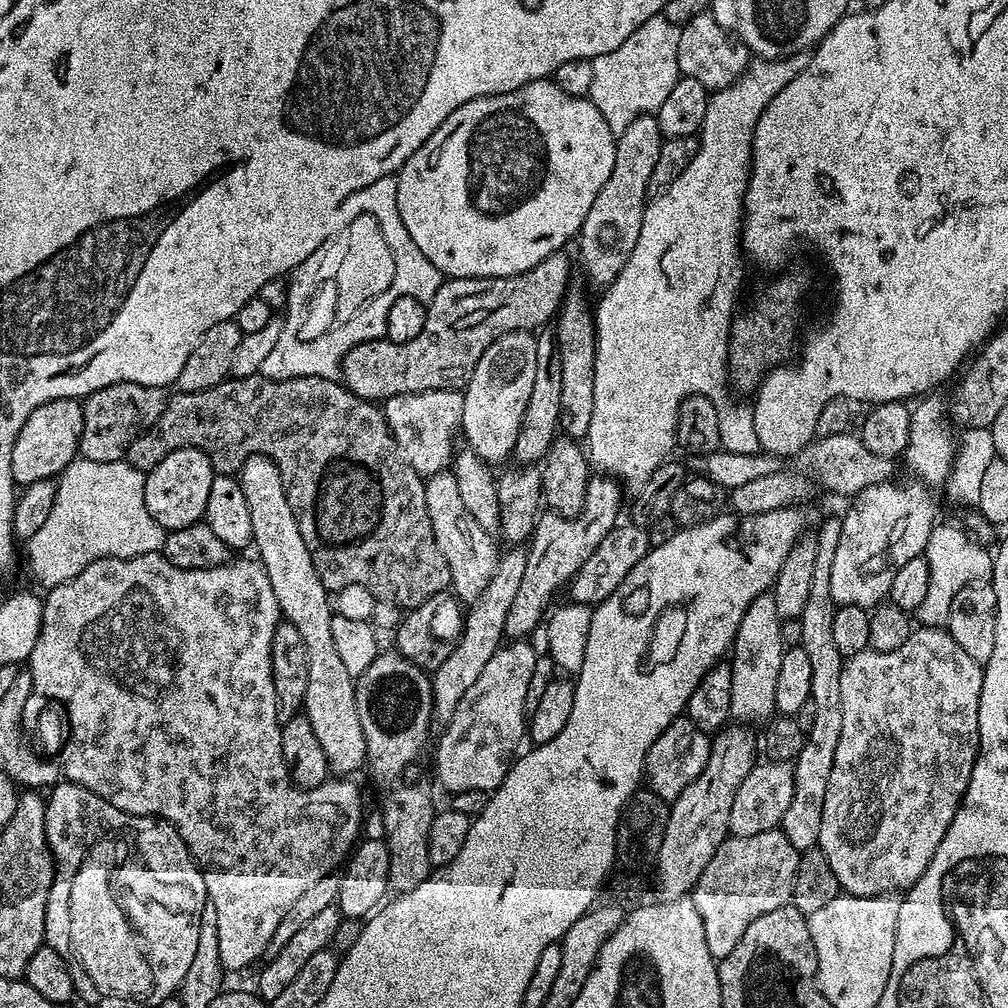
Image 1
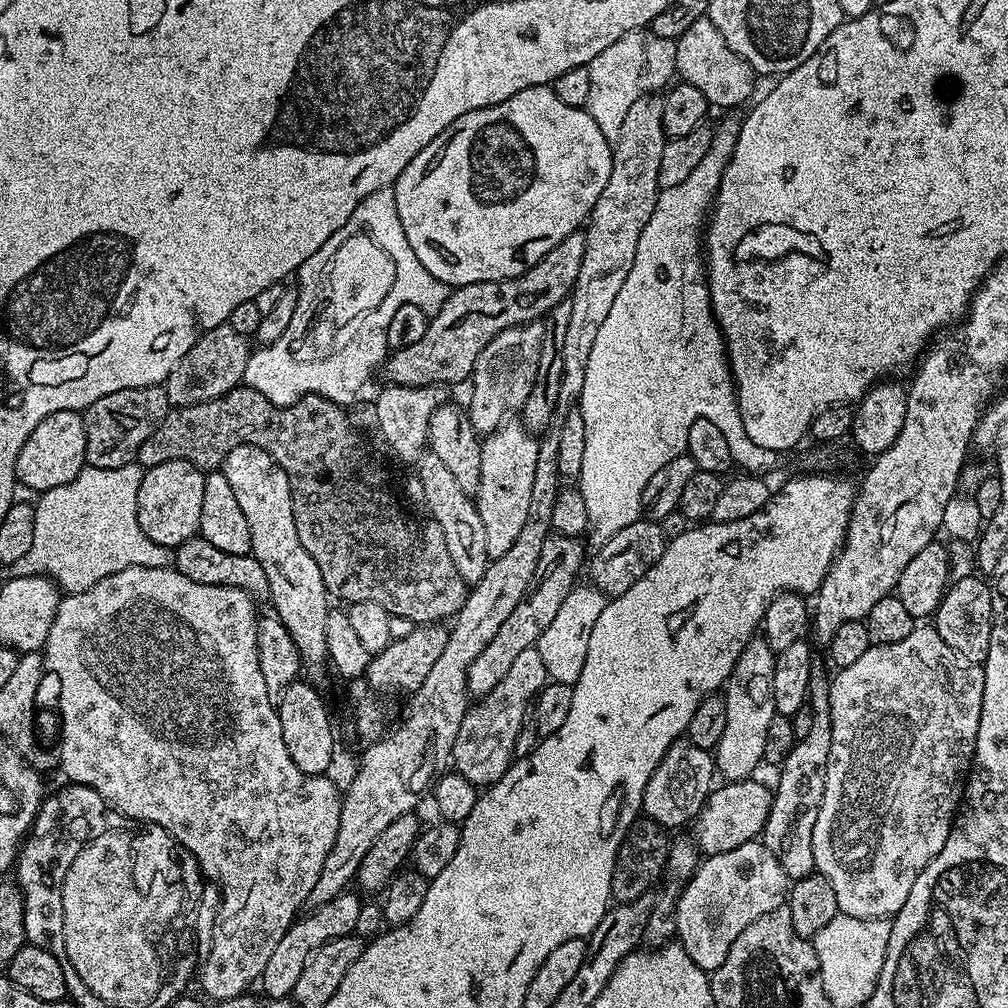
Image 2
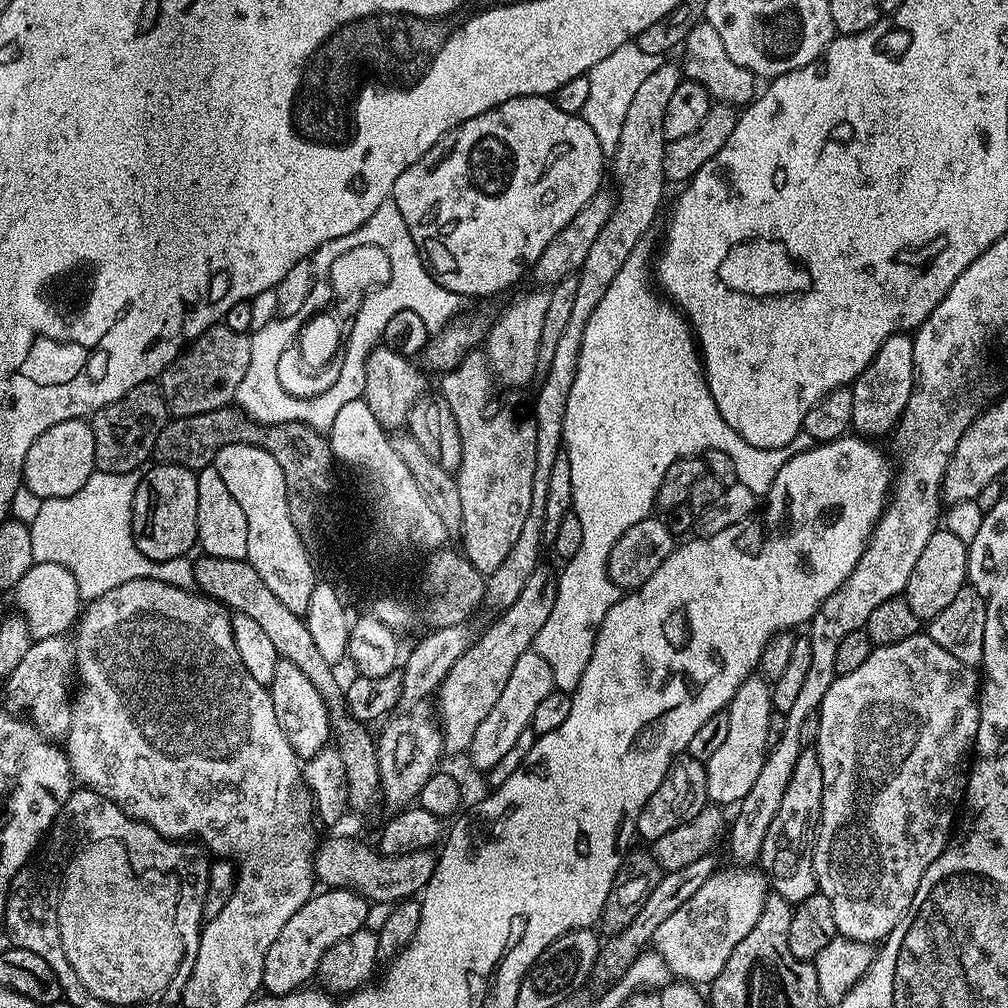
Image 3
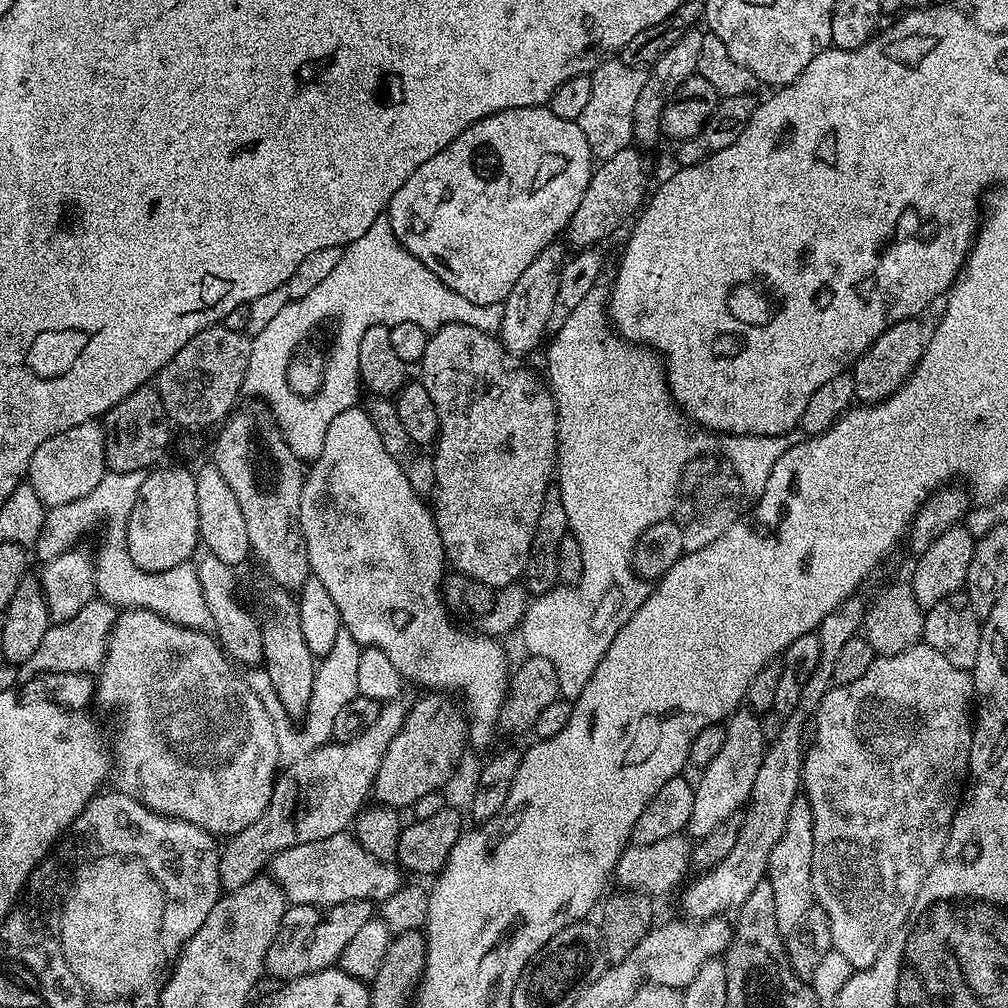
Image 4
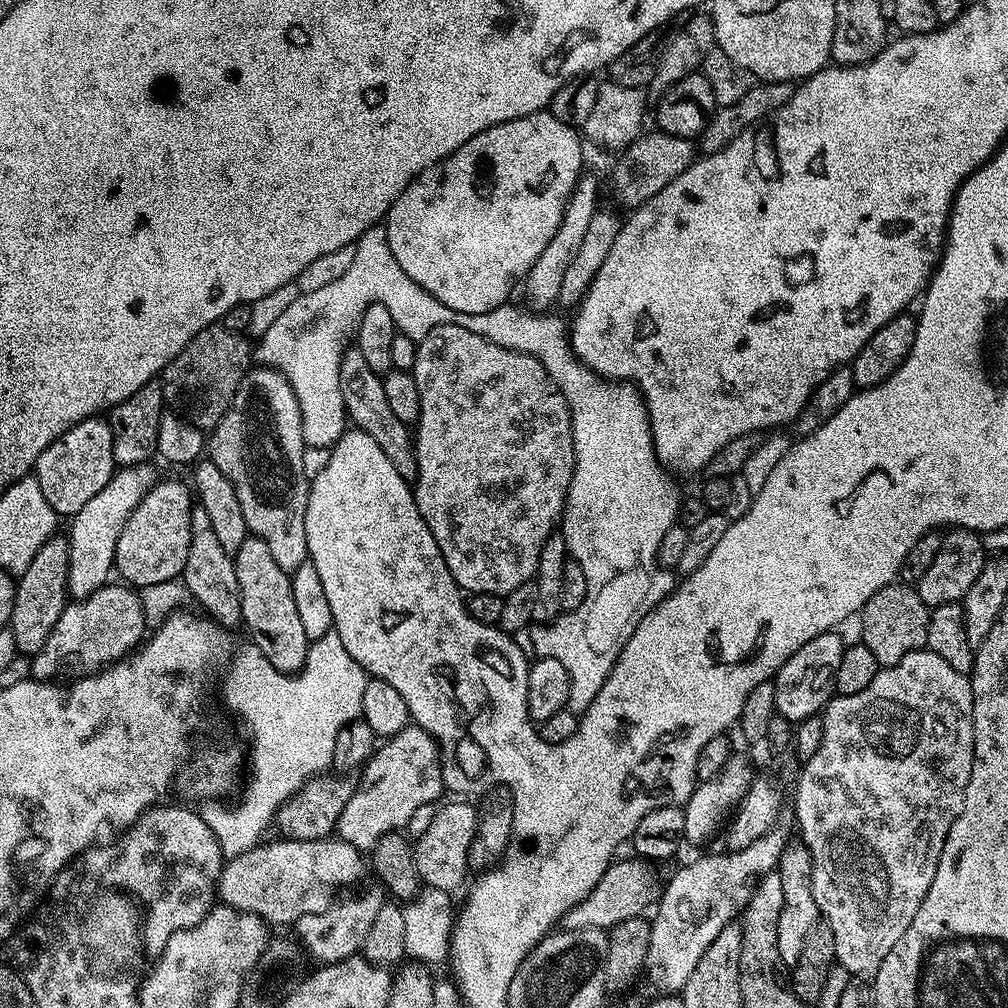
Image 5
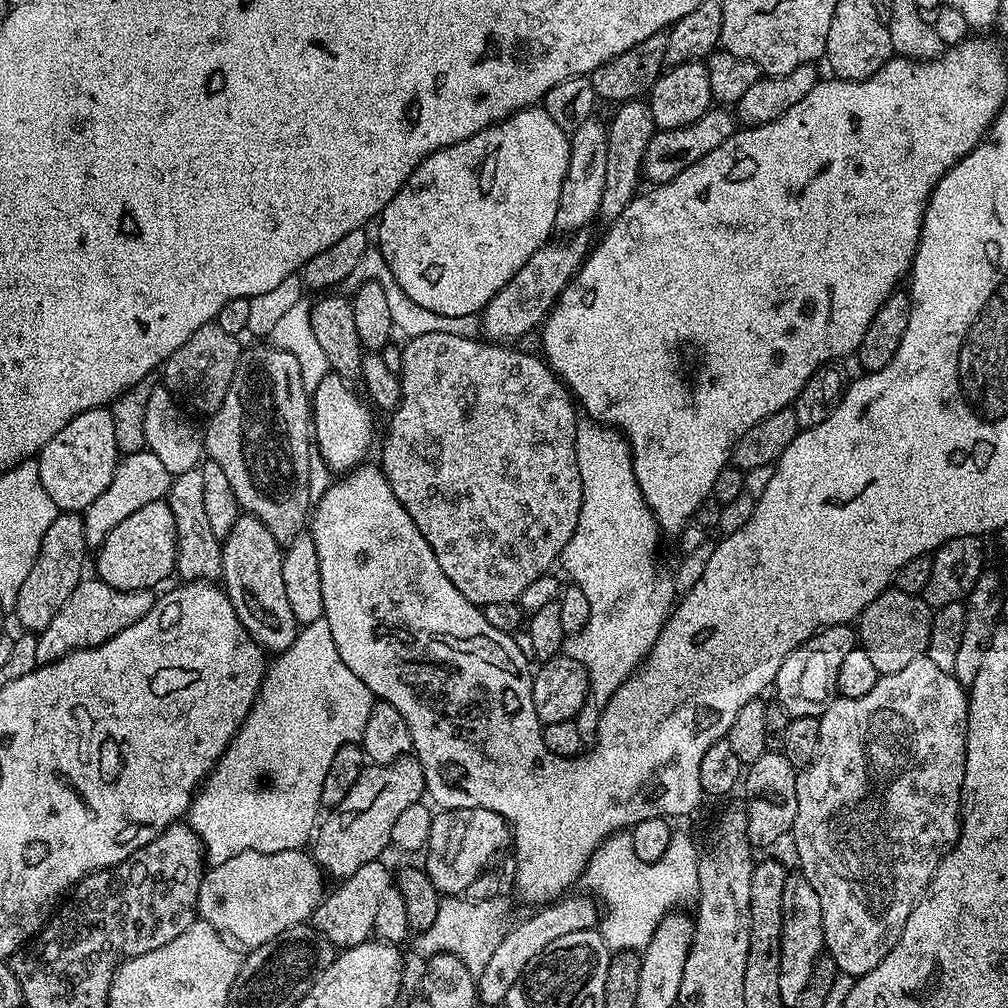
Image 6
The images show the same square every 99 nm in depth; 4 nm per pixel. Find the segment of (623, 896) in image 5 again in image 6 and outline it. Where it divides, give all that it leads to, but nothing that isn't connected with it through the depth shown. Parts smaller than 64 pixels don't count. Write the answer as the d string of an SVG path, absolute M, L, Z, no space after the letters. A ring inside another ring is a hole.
M567 895L565 898L557 899L536 910L538 912L526 917L521 924L516 924L513 928L511 925L505 931L502 942L498 942L498 950L494 950L490 962L486 962L486 970L482 970L482 974L476 982L478 1000L481 1005L503 1005L510 994L510 986L514 986L514 982L518 982L518 978L526 970L526 966L530 966L534 962L534 958L538 958L538 954L542 954L542 950L546 946L550 946L550 942L563 938L565 934L574 934L578 930L597 927L597 903L591 895L583 895Z

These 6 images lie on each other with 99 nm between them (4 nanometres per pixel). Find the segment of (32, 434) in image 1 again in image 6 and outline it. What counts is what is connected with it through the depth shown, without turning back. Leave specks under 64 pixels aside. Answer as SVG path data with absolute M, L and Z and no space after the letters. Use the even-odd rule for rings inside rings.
M107 407L91 408L78 414L38 453L42 486L60 512L83 513L85 508L110 486L118 453L114 442L114 418Z

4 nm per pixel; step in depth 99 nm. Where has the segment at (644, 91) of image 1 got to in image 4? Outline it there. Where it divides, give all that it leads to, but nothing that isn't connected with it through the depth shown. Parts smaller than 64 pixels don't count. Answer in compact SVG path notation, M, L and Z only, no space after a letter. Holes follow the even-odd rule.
M618 58L601 61L591 73L592 84L590 101L579 114L577 124L585 135L595 161L609 160L619 151L633 145L633 108L645 85L648 72L645 69L632 69Z

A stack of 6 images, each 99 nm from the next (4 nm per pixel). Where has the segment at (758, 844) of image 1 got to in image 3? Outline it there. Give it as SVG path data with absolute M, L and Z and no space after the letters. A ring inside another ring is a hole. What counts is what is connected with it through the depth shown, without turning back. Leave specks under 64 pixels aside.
M756 866L721 867L687 902L682 902L658 930L654 930L651 947L666 960L677 981L693 986L711 985L722 974L726 958L734 954L734 946L754 930L758 914L770 895L770 880Z

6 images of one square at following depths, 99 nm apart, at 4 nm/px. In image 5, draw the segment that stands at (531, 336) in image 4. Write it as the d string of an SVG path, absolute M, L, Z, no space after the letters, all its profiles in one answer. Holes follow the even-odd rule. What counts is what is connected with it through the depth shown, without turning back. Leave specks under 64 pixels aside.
M588 174L581 175L576 181L574 190L568 195L568 201L562 214L562 222L558 230L554 230L554 238L546 242L546 250L538 254L538 262L530 266L522 281L524 288L523 303L531 311L537 314L544 314L549 311L551 304L555 305L560 298L562 290L562 277L566 275L566 269L570 266L571 260L578 255L578 249L582 247L582 238L590 226L590 218L594 218L600 200L600 184L594 177Z

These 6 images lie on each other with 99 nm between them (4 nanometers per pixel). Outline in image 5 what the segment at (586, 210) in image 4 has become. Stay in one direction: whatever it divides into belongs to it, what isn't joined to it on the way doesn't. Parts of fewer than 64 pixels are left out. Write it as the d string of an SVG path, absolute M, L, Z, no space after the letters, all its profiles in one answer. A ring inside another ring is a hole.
M659 130L651 131L645 131L615 157L617 160L612 168L612 192L628 210L635 210L657 196L667 184L678 178L678 174L685 172L698 156L693 141Z

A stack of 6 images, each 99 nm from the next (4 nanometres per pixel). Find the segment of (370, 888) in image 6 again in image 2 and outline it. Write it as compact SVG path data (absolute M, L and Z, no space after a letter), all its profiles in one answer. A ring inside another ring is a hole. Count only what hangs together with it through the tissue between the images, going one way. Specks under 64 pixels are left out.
M345 890L338 898L330 898L330 902L311 909L307 913L309 916L301 915L293 922L290 930L282 934L282 942L278 942L277 948L270 953L270 959L266 962L266 970L260 975L258 984L259 987L264 987L263 995L269 1000L291 997L294 986L298 986L298 977L301 976L302 970L306 970L308 959L326 942L355 933L361 903L361 897L355 891Z

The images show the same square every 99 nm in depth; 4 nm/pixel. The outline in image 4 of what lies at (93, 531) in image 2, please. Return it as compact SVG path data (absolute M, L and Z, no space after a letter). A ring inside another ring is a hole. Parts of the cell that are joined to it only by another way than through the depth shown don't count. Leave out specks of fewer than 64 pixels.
M109 471L102 478L102 482L98 482L98 486L94 486L94 490L90 490L90 494L86 498L80 498L78 502L51 509L44 517L44 531L40 533L40 537L36 539L34 545L34 551L41 556L41 561L52 561L54 557L69 551L75 545L72 543L79 536L94 531L99 524L116 524L119 520L120 523L127 521L132 507L140 496L140 487L144 478L144 472ZM106 550L96 560L96 596L108 604L125 609L149 608L160 616L188 628L208 630L212 628L210 608L202 598L202 582L198 582L196 564L179 564L165 572L143 572L127 552Z

